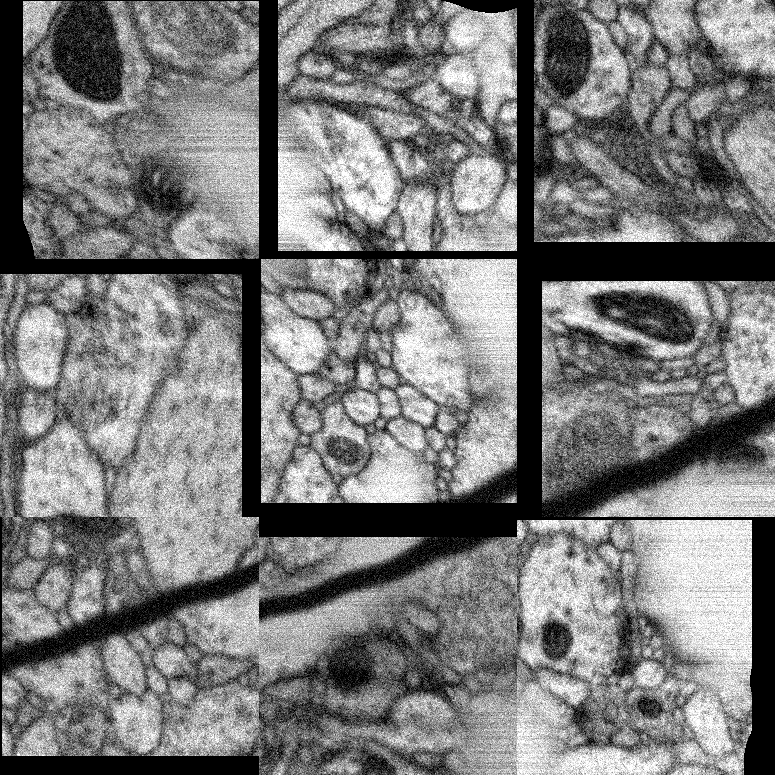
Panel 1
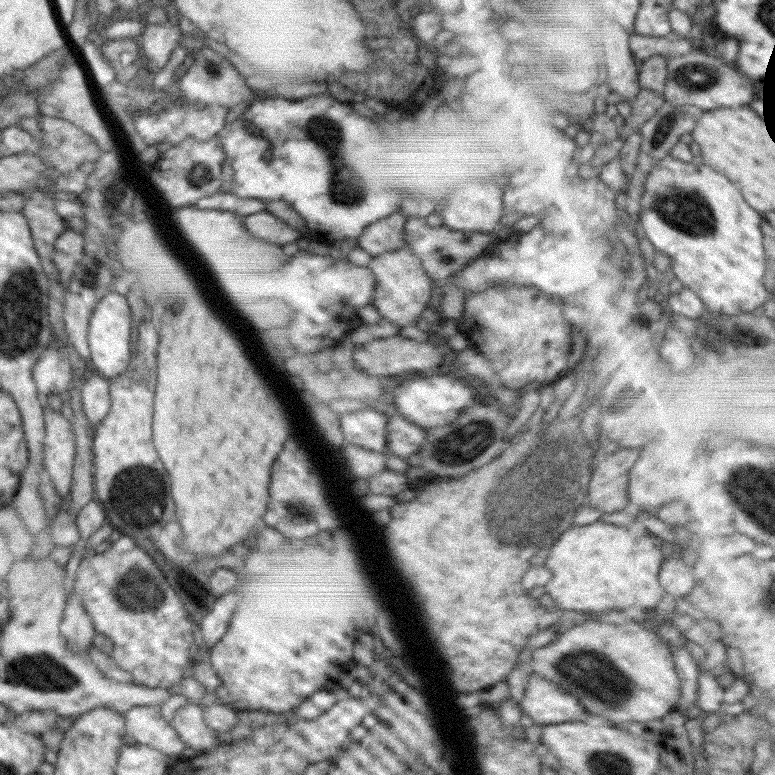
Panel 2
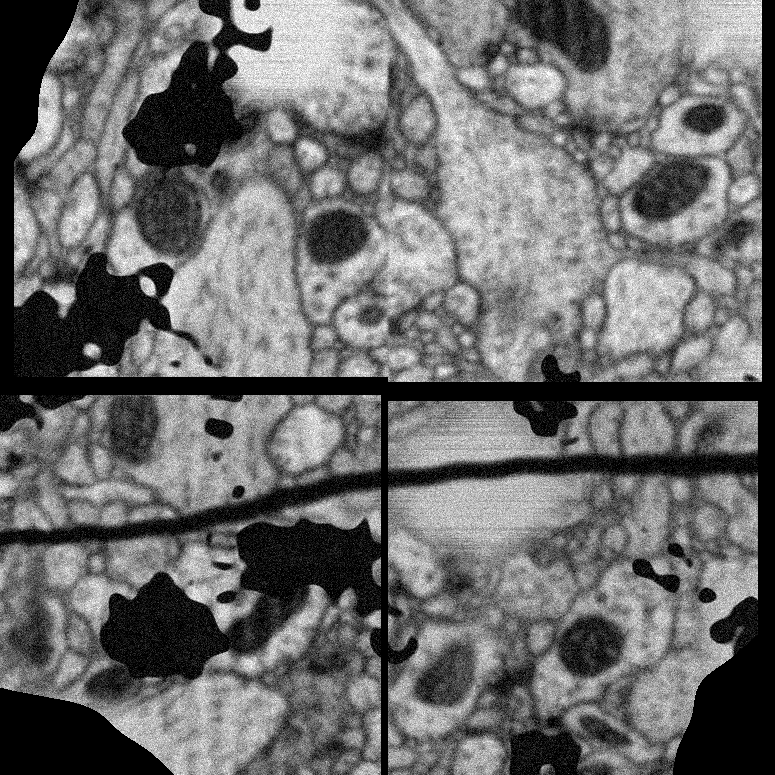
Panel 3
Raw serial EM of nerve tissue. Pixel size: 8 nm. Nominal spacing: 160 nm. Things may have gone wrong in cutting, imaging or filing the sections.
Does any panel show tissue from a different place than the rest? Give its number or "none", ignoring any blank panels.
none

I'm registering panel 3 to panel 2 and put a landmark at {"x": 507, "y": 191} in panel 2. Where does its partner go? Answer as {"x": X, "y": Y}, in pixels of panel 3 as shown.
{"x": 400, "y": 640}

